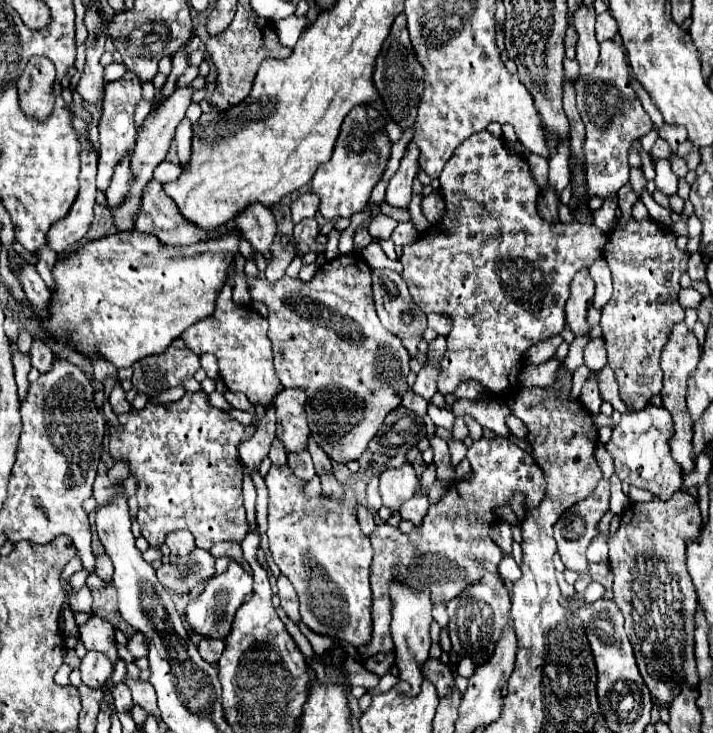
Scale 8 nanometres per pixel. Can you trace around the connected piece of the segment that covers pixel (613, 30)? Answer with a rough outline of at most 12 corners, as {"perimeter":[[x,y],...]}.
{"perimeter":[[610,11],[596,17],[598,41],[614,39],[618,23]]}

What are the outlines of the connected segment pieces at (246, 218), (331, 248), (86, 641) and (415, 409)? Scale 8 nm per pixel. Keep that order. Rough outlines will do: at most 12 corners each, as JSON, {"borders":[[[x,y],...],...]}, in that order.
{"borders":[[[254,203],[234,225],[256,251],[270,259],[276,221]],[[330,231],[326,235],[324,257],[332,261],[338,257],[340,233]],[[92,617],[78,627],[86,649],[106,653],[114,665],[114,625]],[[406,393],[402,397],[402,405],[418,413],[420,417],[426,415],[428,403],[414,395],[410,401],[406,401]]]}

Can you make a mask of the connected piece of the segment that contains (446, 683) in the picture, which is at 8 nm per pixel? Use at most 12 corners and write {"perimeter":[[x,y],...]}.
{"perimeter":[[428,659],[422,675],[436,685],[438,697],[454,687],[450,667],[440,659]]}

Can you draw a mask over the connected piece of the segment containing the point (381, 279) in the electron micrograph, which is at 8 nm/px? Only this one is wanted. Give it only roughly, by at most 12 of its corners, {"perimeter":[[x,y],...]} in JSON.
{"perimeter":[[372,269],[372,293],[382,325],[418,353],[426,315],[404,279]]}

